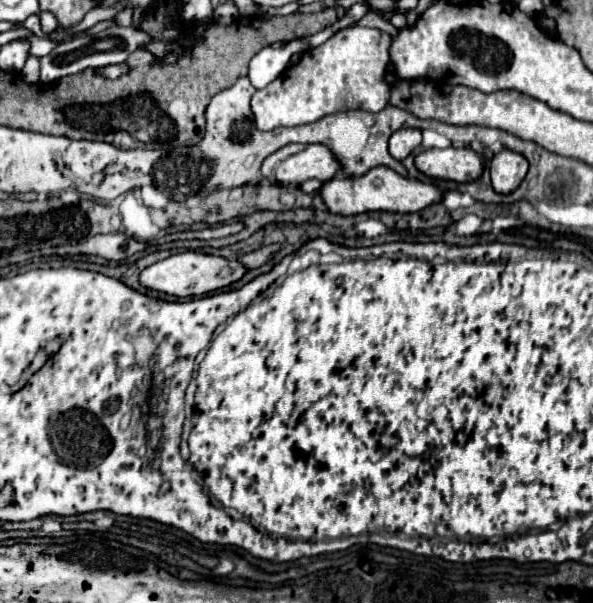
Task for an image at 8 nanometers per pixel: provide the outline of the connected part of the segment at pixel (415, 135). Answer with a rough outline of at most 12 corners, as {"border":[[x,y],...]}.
{"border":[[397,130],[389,138],[389,154],[403,160],[421,146],[421,130]]}

